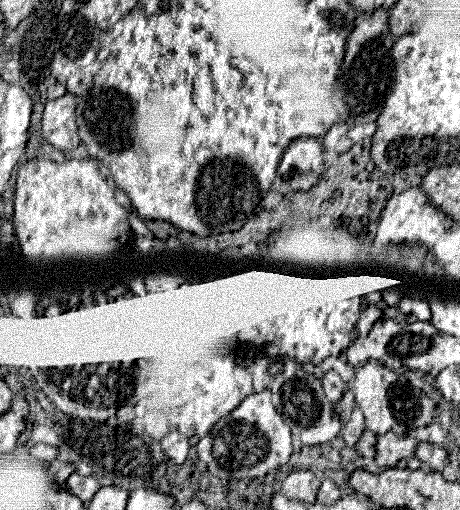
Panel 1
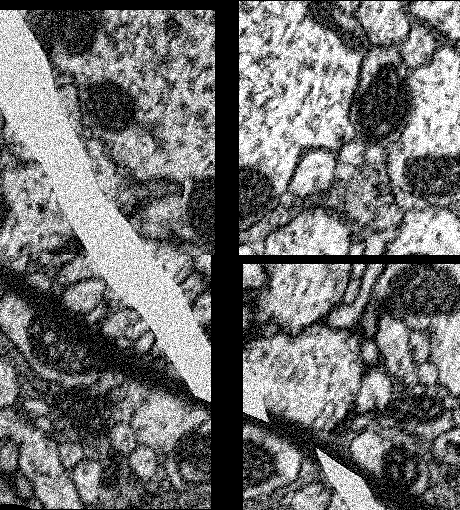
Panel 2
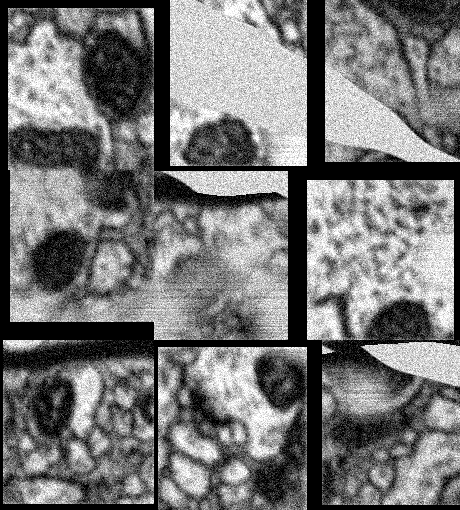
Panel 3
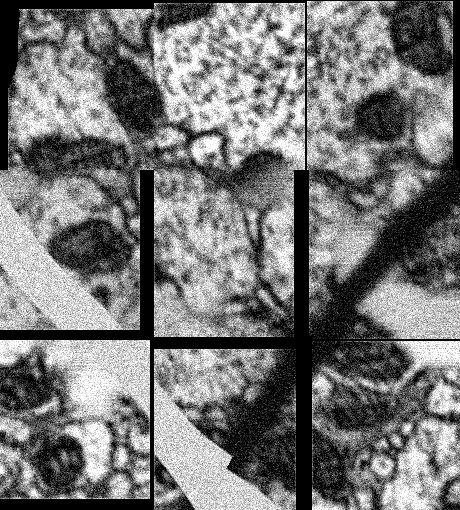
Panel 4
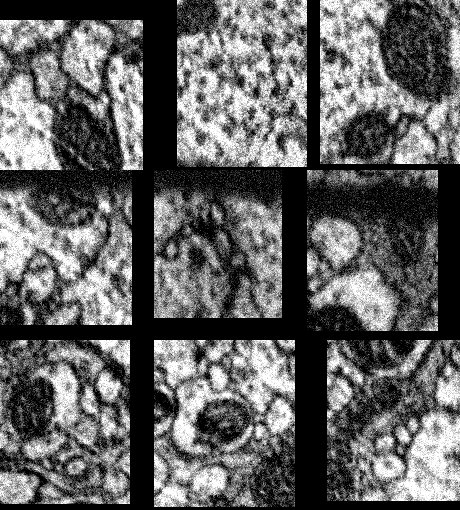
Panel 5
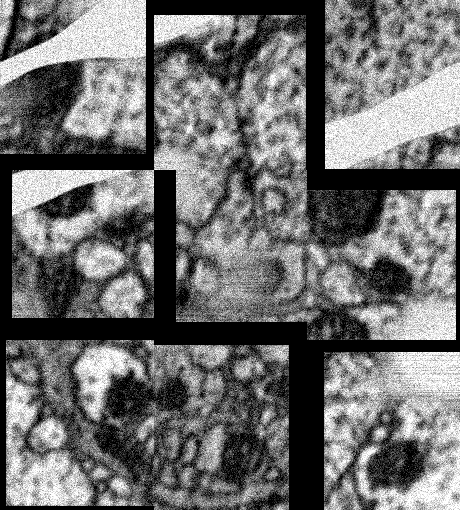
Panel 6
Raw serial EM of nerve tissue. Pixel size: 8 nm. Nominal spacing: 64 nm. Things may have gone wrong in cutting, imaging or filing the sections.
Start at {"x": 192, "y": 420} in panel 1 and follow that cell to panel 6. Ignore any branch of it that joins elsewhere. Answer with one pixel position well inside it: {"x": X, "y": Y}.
{"x": 224, "y": 241}

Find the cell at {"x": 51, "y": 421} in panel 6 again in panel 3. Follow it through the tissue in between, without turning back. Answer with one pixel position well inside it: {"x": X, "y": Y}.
{"x": 445, "y": 415}

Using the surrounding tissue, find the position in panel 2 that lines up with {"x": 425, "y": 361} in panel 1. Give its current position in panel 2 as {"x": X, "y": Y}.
{"x": 424, "y": 425}

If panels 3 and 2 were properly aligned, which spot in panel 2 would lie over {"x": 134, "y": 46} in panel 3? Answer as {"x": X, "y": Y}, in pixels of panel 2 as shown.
{"x": 363, "y": 88}

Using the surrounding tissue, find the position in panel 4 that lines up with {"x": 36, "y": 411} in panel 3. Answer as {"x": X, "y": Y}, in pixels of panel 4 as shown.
{"x": 42, "y": 462}

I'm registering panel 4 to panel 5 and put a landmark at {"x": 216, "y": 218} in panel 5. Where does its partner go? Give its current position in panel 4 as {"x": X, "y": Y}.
{"x": 260, "y": 301}

